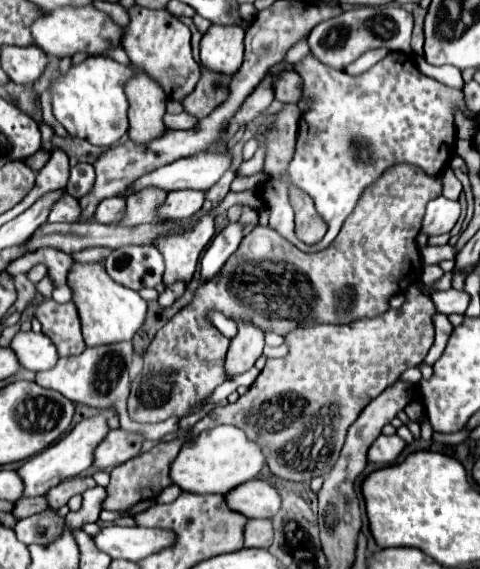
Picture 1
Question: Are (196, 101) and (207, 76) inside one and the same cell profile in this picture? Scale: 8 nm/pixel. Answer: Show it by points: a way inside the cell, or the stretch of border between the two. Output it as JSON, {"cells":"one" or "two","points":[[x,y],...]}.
{"cells":"one","points":[[198,89]]}

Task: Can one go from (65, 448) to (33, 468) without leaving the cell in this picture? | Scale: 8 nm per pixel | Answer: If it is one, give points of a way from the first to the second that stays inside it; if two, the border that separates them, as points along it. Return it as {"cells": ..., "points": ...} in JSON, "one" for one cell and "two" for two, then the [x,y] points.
{"cells":"one","points":[[51,466]]}

